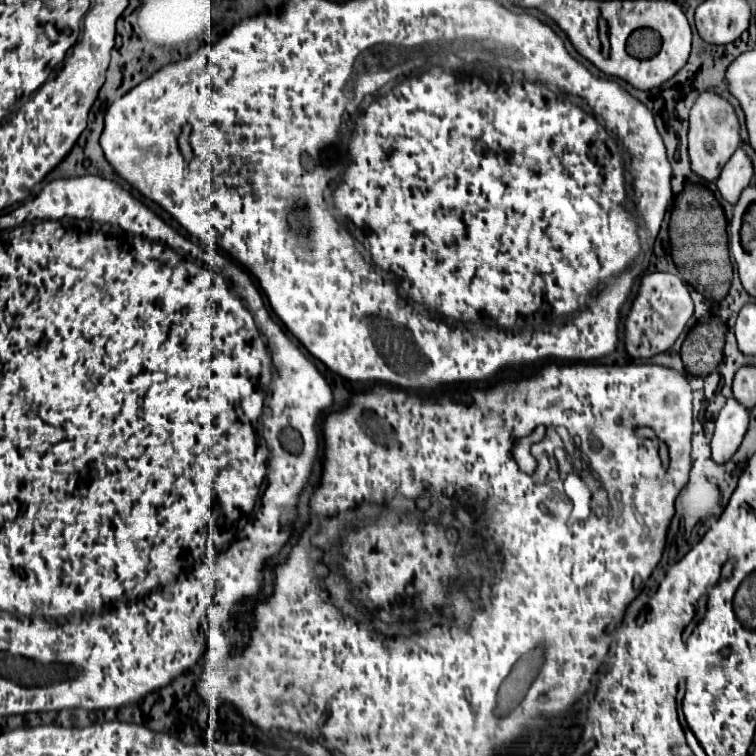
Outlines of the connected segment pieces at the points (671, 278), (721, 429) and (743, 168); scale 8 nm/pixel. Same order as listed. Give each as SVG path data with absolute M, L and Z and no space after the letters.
M668 272L646 274L640 282L638 294L624 320L626 352L632 358L652 358L660 352L666 352L684 332L692 314L694 314L694 304L690 298L690 288L684 284L680 276Z
M730 398L716 418L716 430L712 436L712 460L716 464L726 464L738 450L746 430L748 410Z
M738 148L732 154L732 158L728 160L728 164L722 168L722 174L716 182L716 186L720 190L720 196L726 202L736 204L736 198L740 198L740 190L744 190L744 186L748 186L752 176L754 176L752 162L744 154L744 150Z

